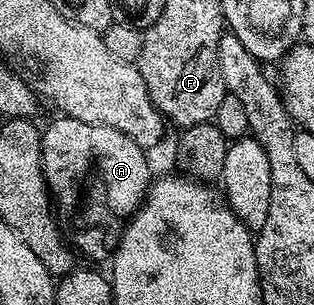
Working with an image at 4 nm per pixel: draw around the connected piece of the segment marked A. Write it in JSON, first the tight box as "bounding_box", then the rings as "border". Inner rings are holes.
{"bounding_box":[41,115,152,260],"border":[[[64,115],[57,119],[41,129],[42,173],[47,189],[57,215],[67,229],[74,231],[73,247],[90,260],[107,259],[124,222],[142,207],[150,191],[152,175],[147,153],[112,126],[80,122]]]}

